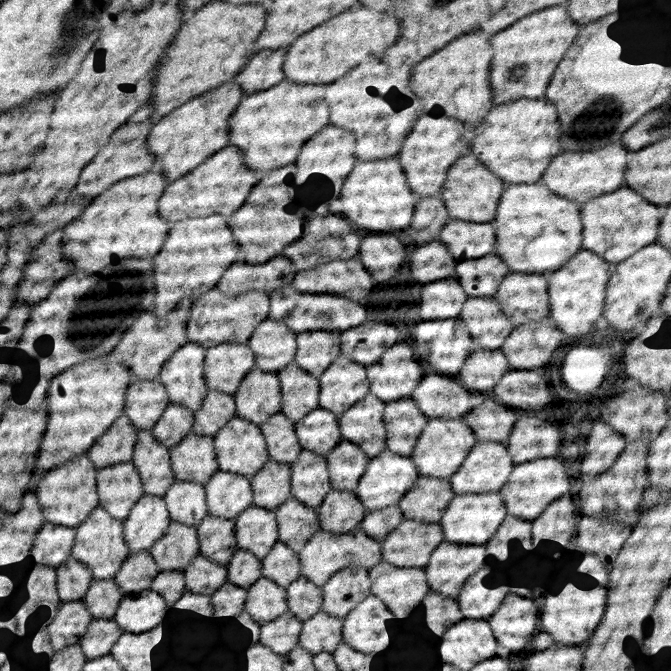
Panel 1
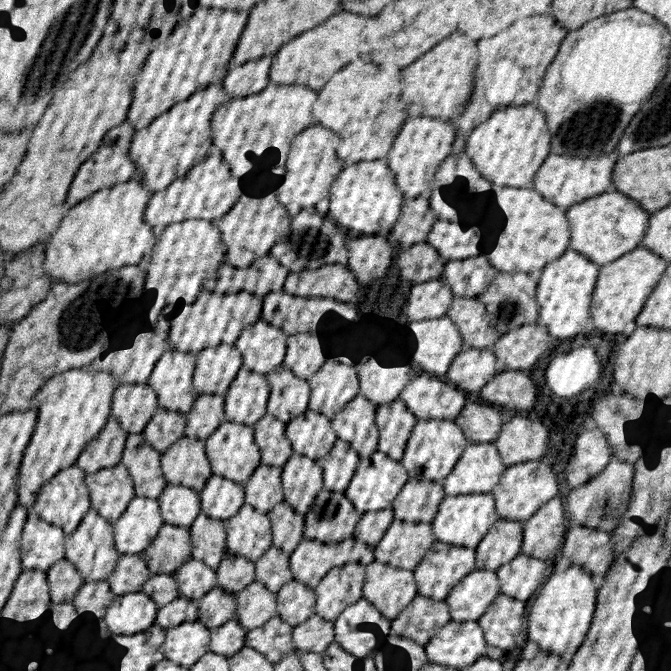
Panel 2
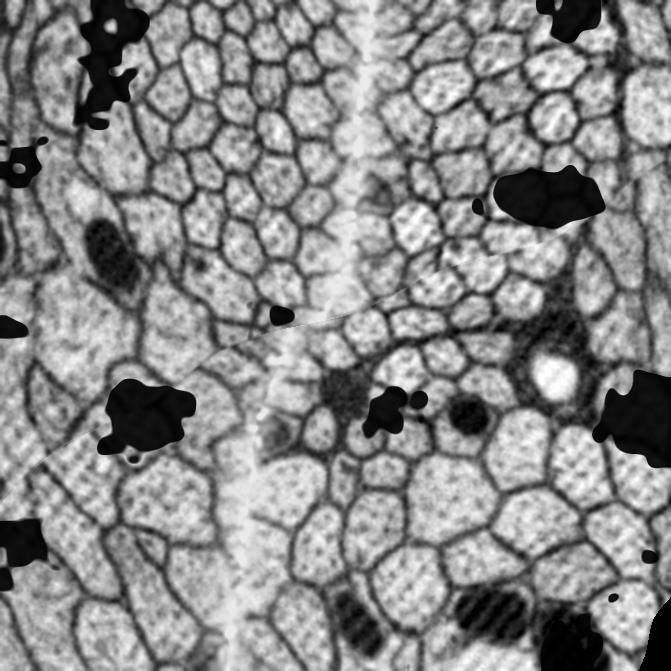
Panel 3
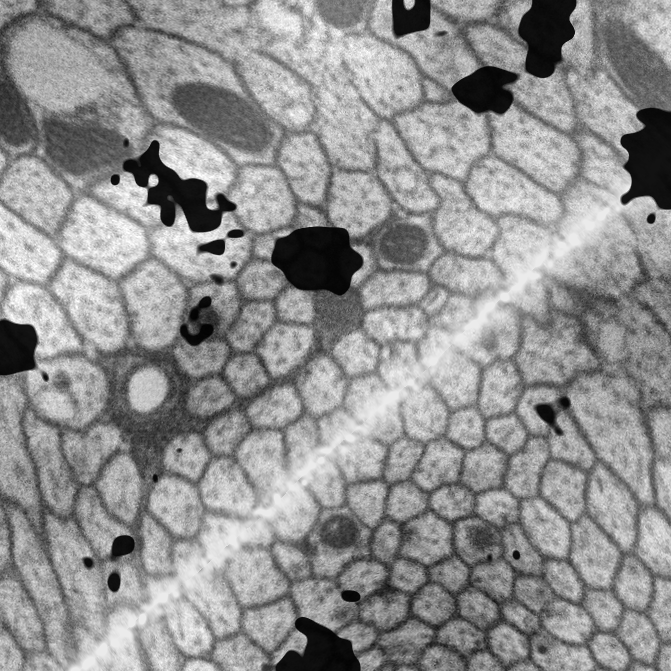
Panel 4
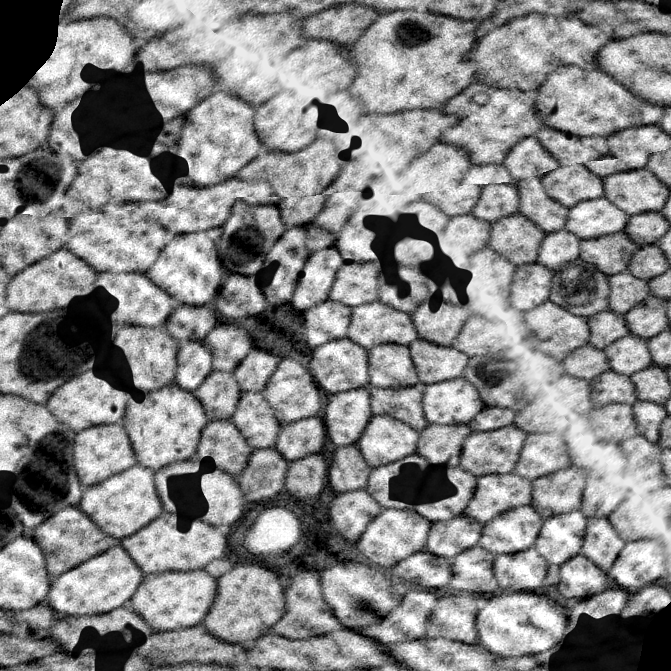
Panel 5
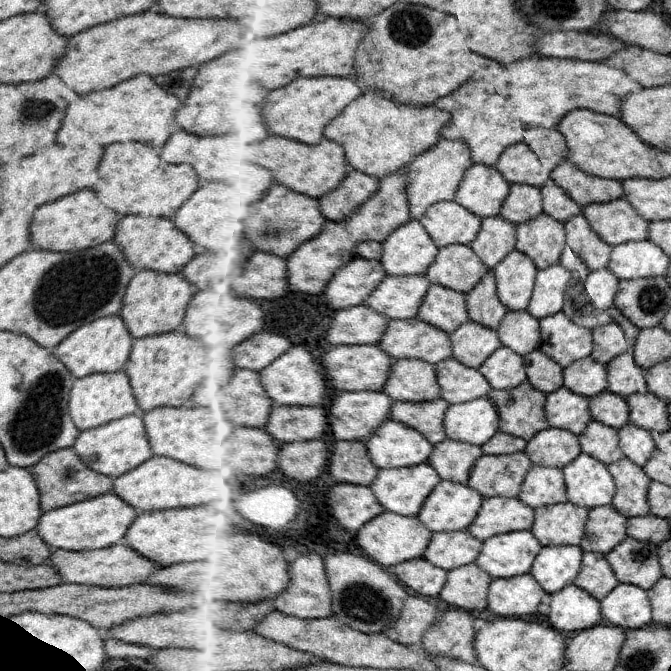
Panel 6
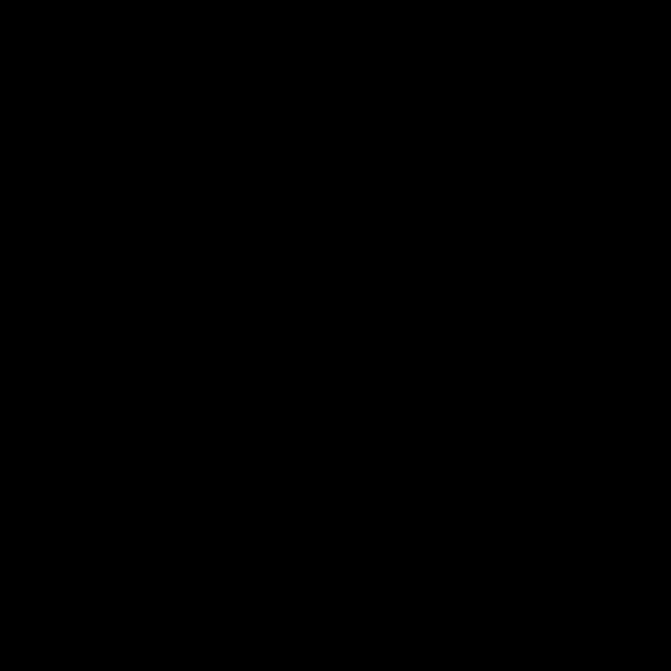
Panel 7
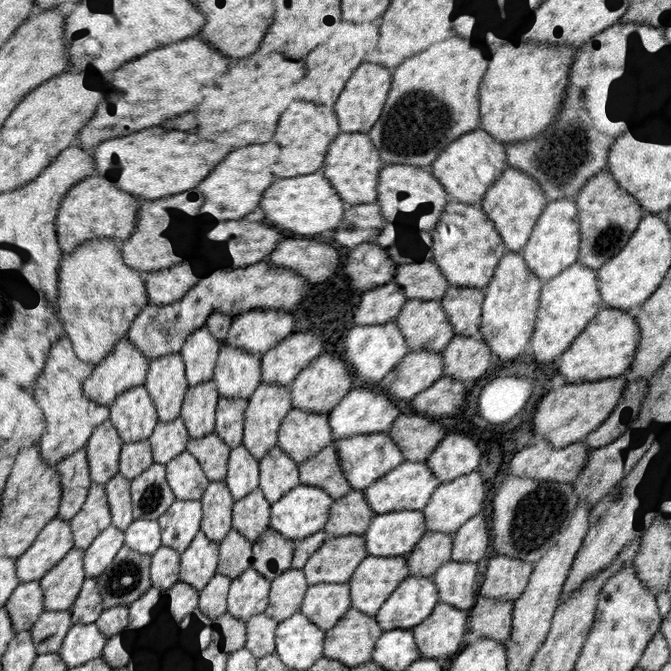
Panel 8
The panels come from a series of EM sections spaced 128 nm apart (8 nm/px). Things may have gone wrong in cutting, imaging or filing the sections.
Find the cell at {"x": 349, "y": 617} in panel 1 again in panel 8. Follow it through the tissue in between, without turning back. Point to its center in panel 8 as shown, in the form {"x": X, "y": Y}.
{"x": 300, "y": 642}

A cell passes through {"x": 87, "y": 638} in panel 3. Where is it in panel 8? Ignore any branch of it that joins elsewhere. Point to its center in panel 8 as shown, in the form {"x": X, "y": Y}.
{"x": 143, "y": 11}

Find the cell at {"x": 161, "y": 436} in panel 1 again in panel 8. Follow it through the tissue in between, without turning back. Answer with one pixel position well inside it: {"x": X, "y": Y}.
{"x": 133, "y": 460}

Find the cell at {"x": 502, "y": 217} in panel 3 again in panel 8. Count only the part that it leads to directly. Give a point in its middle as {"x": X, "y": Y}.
{"x": 393, "y": 534}

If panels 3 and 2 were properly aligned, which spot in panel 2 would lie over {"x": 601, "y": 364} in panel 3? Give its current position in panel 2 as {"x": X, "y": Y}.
{"x": 600, "y": 398}

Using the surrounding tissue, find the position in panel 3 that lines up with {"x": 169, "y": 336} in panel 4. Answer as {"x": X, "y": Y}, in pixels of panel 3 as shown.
{"x": 504, "y": 411}

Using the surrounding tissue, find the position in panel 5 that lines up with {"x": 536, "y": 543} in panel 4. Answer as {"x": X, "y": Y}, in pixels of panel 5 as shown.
{"x": 600, "y": 242}

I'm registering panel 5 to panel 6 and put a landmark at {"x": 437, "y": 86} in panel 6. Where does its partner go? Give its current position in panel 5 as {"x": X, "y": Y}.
{"x": 455, "y": 80}

